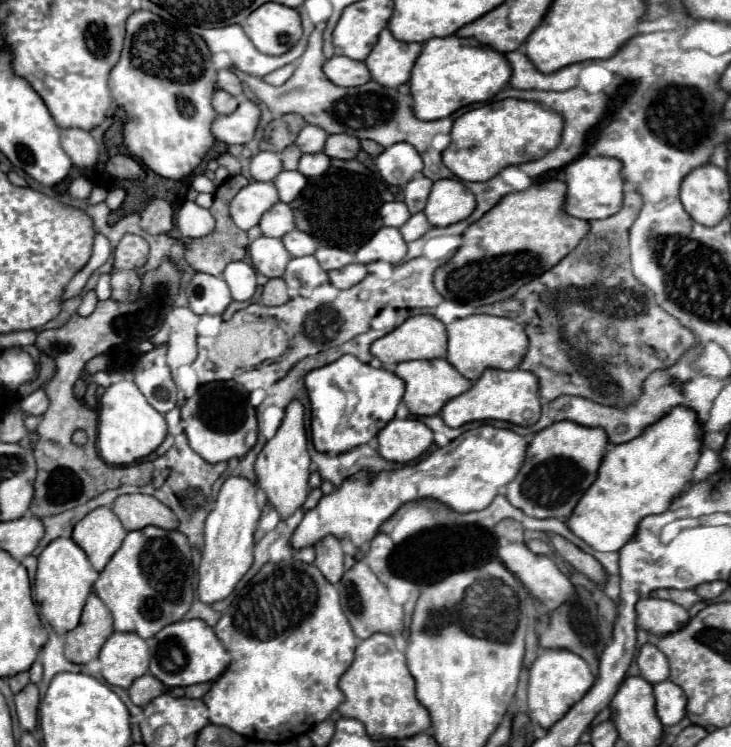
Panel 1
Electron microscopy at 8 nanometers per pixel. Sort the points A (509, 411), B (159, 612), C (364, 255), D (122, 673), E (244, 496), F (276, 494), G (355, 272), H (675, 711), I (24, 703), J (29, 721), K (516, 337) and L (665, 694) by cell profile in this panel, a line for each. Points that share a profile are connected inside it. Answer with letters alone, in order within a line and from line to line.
A
B
C
D
E
F
G
H L
I J
K

